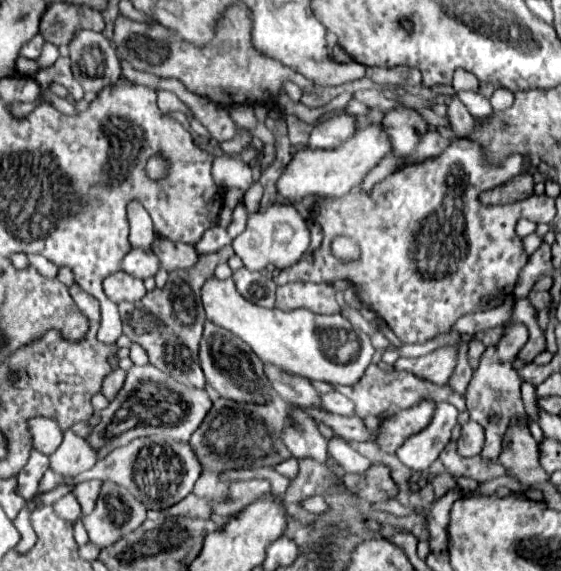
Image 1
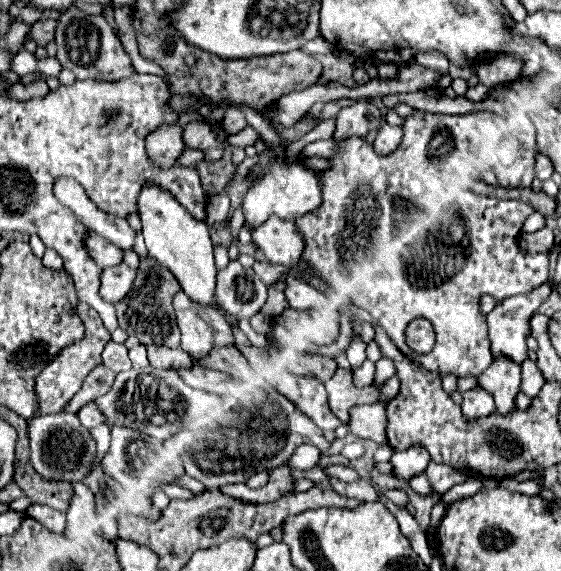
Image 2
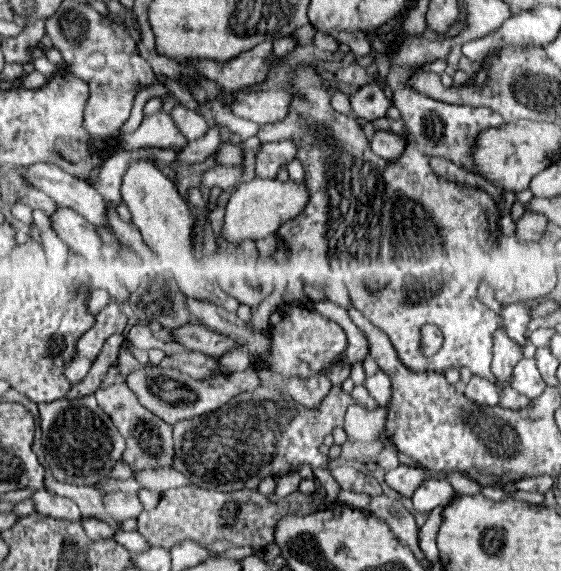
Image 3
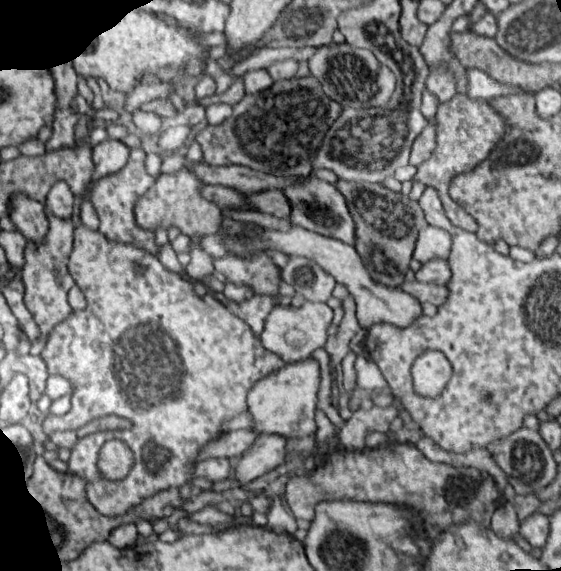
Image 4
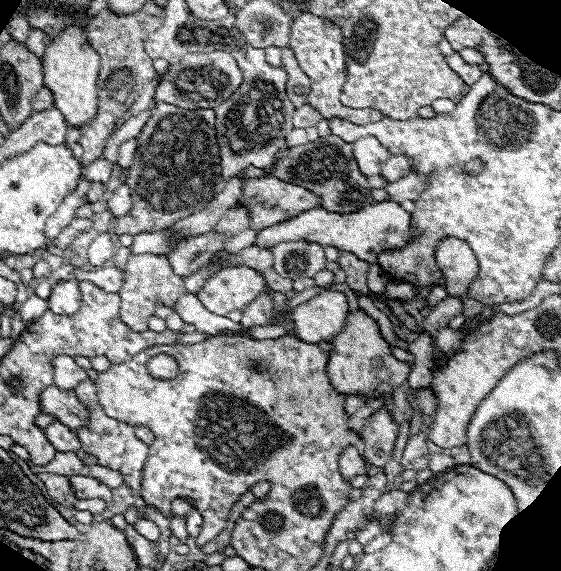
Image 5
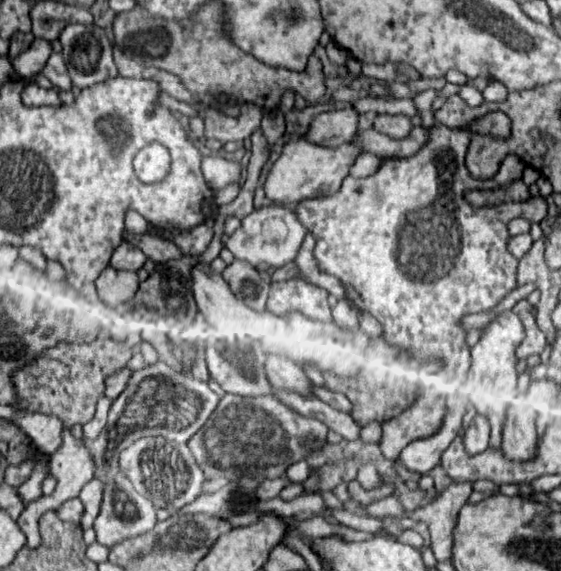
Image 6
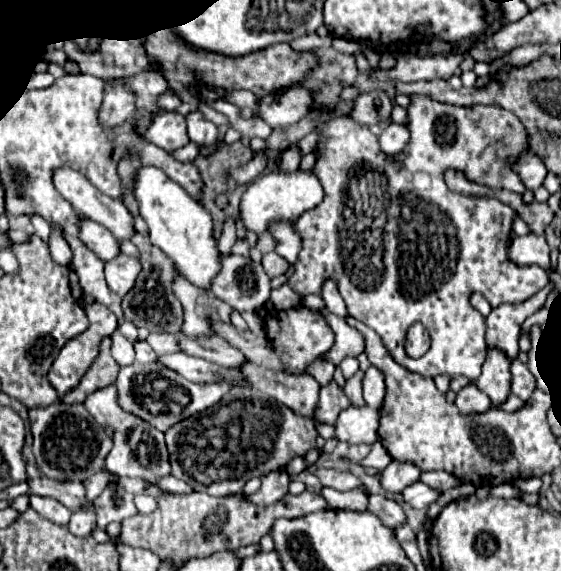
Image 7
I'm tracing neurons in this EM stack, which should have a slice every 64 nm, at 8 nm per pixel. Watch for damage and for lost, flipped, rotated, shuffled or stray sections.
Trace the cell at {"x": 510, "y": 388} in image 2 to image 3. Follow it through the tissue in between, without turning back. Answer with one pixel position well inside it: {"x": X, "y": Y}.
{"x": 507, "y": 356}

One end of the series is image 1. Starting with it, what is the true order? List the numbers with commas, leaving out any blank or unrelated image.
1, 6, 4, 5, 2, 7, 3

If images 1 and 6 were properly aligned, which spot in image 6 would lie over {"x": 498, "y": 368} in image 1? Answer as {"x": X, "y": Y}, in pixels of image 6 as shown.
{"x": 491, "y": 368}

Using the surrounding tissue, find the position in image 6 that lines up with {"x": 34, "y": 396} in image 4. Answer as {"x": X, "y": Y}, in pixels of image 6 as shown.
{"x": 542, "y": 245}

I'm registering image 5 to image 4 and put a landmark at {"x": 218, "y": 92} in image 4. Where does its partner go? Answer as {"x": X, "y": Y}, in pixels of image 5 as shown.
{"x": 105, "y": 182}

